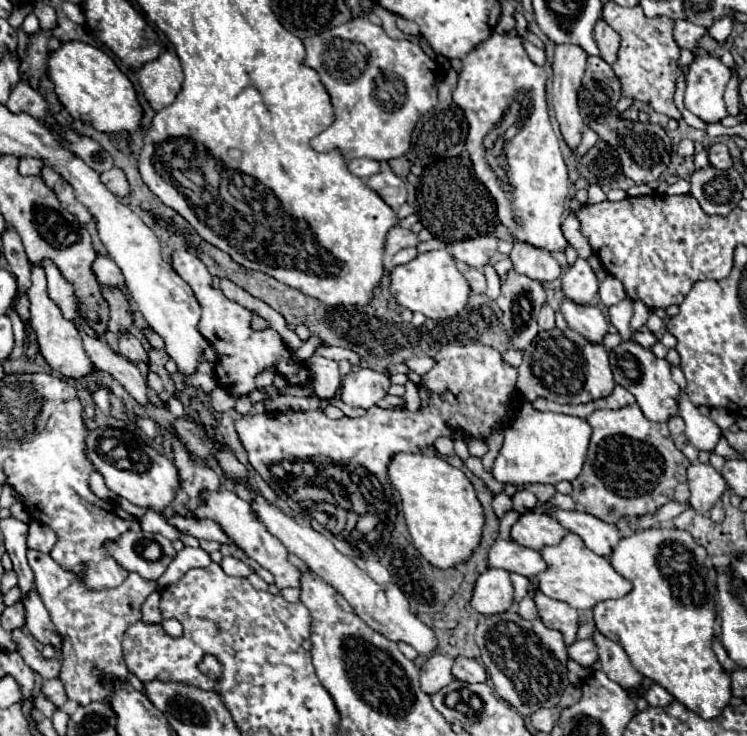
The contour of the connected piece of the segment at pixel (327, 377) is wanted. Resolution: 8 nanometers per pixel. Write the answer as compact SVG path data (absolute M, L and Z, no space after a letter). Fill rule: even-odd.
M309 357L305 361L305 365L311 369L313 373L313 387L315 387L315 395L321 399L329 399L337 393L337 389L341 387L341 373L335 361L325 359L325 357Z

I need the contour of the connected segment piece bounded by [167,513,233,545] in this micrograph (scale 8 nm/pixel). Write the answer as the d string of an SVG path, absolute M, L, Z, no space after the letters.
M175 513L175 515L167 517L167 523L173 525L177 531L183 531L183 533L193 535L193 537L197 537L197 539L213 539L213 541L219 541L219 543L229 543L229 545L233 545L233 543L229 541L229 537L221 531L221 527L219 527L215 521L211 521L211 519L195 521L195 519L191 519L191 517L183 517L183 515L177 515L177 513Z

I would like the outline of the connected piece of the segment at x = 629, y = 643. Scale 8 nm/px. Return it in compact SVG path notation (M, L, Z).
M641 529L623 537L609 557L611 567L633 583L631 593L619 599L601 601L593 607L595 627L619 643L631 659L631 665L645 677L653 679L657 685L667 689L677 701L681 701L687 709L697 713L703 719L717 717L731 699L729 693L729 675L723 673L713 649L711 639L715 635L715 611L709 605L715 605L715 583L711 581L711 573L705 565L707 551L699 545L691 533L681 529Z

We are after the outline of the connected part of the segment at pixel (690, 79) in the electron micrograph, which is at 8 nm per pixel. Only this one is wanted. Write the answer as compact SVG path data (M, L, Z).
M699 53L685 75L685 107L705 123L723 121L729 113L723 101L731 69L707 53Z

